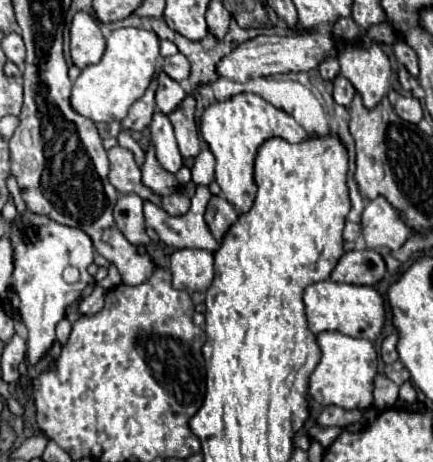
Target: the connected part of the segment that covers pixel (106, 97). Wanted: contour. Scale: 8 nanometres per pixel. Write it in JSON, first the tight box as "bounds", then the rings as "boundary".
{"bounds":[71,28,159,122],"boundary":[[[117,28],[107,38],[107,50],[99,64],[81,70],[73,84],[71,106],[85,118],[93,122],[121,122],[131,104],[137,102],[153,80],[159,62],[159,40],[155,32],[141,28]]]}

